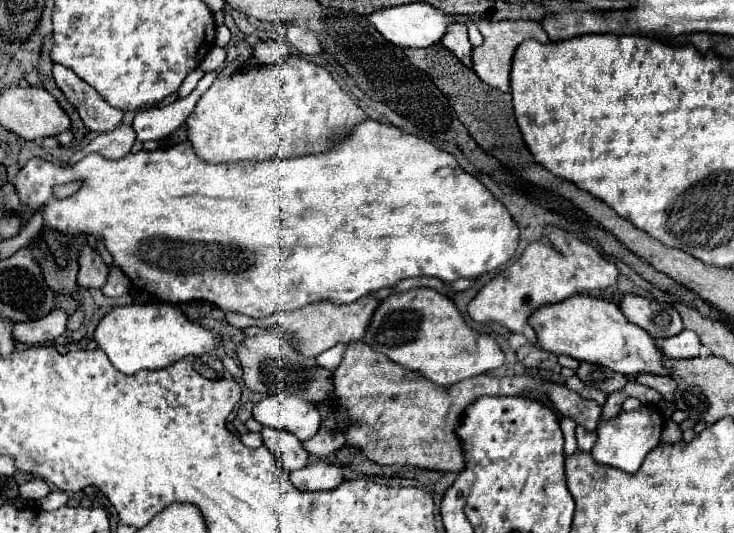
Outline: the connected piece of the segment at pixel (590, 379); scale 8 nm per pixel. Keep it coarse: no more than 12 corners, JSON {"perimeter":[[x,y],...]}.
{"perimeter":[[590,362],[576,374],[586,386],[606,394],[622,390],[624,374]]}

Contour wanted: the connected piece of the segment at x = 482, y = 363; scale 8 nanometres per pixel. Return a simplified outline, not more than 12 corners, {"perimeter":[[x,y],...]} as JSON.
{"perimeter":[[432,288],[384,298],[364,342],[440,386],[500,368]]}

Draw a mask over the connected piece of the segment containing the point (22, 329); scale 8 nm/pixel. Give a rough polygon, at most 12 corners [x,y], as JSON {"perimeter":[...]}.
{"perimeter":[[54,308],[46,318],[14,326],[14,340],[48,344],[66,332],[68,314]]}

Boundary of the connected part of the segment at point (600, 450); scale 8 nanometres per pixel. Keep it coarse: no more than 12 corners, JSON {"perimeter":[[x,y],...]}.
{"perimeter":[[650,406],[598,424],[590,454],[634,474],[660,444]]}

